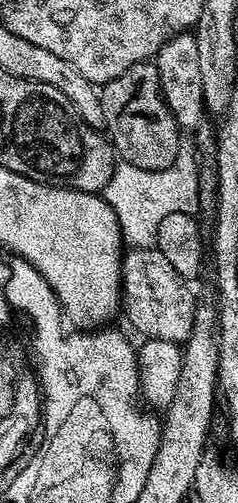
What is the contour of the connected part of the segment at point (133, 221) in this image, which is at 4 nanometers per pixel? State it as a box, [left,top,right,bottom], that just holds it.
[103,141,199,249]

